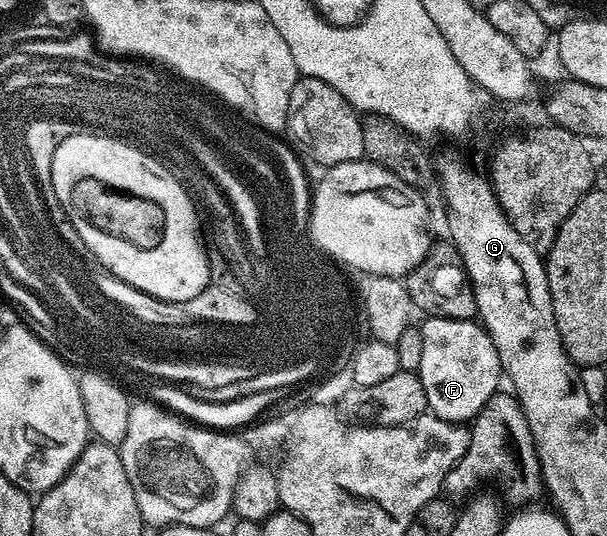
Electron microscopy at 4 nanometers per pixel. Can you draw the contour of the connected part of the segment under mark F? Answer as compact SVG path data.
M438 315L431 319L422 324L424 341L418 369L422 390L426 390L428 412L452 424L471 422L501 387L498 350L488 336L488 329L476 320L451 320Z

